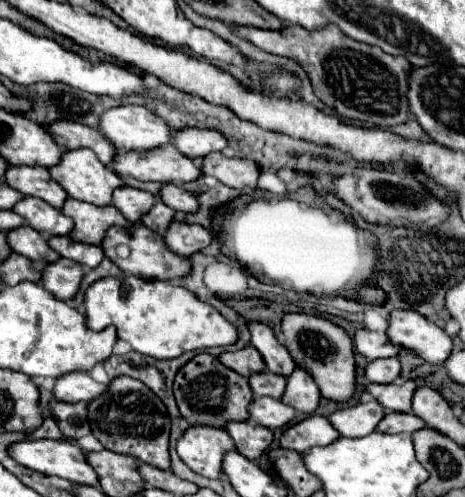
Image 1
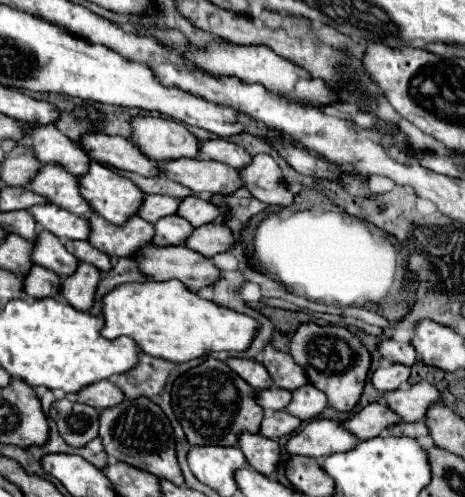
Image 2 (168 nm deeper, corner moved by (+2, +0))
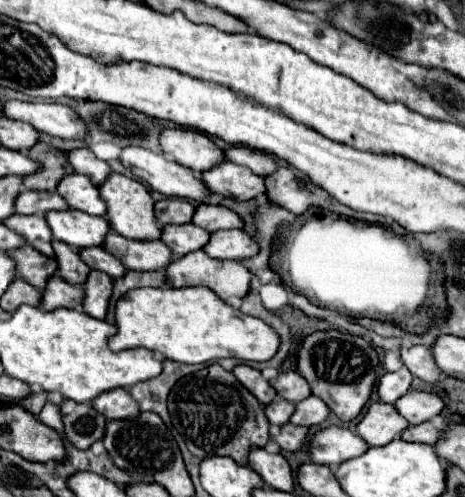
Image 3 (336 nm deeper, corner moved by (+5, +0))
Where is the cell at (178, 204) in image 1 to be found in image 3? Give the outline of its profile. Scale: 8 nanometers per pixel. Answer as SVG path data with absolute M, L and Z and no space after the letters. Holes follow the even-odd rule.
M200 204L192 216L192 222L208 232L216 230L228 230L228 228L242 228L242 220L236 212L232 212L226 206L212 206L212 204Z

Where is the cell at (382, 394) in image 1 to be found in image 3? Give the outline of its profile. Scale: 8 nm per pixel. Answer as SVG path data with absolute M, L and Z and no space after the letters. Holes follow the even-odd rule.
M410 390L394 406L410 424L422 424L432 416L440 414L440 410L444 408L442 398L438 394L422 390Z

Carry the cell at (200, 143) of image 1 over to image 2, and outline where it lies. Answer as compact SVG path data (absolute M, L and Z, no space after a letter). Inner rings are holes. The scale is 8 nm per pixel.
M215 138L215 140L207 140L201 146L201 158L203 160L217 160L223 164L229 164L237 170L245 168L251 164L251 156L235 142L229 142L225 138Z

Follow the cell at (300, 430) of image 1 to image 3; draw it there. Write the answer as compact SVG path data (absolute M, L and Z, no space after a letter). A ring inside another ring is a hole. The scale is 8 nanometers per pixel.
M330 426L330 428L320 428L314 432L308 444L308 450L310 450L312 462L338 466L342 460L360 456L362 450L366 450L366 446L368 444L352 430Z

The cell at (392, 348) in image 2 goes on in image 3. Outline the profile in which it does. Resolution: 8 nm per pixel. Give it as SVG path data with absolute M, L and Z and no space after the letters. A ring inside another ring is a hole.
M410 346L410 348L400 348L400 358L402 364L418 378L422 378L428 384L434 384L440 380L440 370L434 364L432 352L428 346Z

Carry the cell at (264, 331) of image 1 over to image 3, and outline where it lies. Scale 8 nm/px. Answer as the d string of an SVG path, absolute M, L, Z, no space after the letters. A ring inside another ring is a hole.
M286 370L286 372L280 372L278 376L274 376L270 380L270 384L274 386L274 390L278 392L278 396L282 396L284 400L290 400L290 402L298 402L306 396L310 396L310 386L308 382L296 372L296 370Z

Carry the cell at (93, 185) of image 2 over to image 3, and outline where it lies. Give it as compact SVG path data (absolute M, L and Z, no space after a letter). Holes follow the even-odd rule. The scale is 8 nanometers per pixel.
M110 174L98 186L98 192L108 206L106 208L106 220L108 220L112 230L116 230L118 234L122 234L124 238L130 238L130 240L160 238L162 226L156 222L156 216L154 216L154 200L142 182L128 178L128 176L122 176L122 174Z

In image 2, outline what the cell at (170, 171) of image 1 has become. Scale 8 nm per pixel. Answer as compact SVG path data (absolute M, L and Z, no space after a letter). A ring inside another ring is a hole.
M179 158L159 164L161 174L169 180L175 180L193 192L211 192L211 194L231 194L243 186L239 170L229 168L227 164L215 160L195 160Z

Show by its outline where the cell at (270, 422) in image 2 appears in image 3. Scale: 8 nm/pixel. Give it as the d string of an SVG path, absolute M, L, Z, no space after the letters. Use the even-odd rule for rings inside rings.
M290 422L282 424L280 426L280 432L276 436L272 436L270 440L274 444L278 444L282 450L288 450L288 452L296 452L304 446L306 442L306 434L308 434L308 428L304 426L294 426Z

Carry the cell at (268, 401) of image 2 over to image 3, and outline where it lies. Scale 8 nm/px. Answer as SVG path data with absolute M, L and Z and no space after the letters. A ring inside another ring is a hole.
M276 398L274 402L270 402L270 404L264 406L264 412L266 412L270 424L280 426L280 424L286 424L286 422L290 420L290 416L292 416L292 412L294 412L294 404L288 402L288 400Z

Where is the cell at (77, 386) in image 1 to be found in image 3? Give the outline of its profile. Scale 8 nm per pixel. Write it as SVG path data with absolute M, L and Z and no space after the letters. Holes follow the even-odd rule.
M114 388L110 392L102 392L98 398L90 402L102 416L108 420L116 418L126 418L126 416L136 416L138 404L132 400L132 396L124 388Z

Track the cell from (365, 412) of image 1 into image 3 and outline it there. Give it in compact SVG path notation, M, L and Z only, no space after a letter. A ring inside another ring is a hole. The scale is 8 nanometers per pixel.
M374 402L370 404L368 412L356 426L356 434L368 444L368 446L384 446L392 442L402 428L408 428L404 416L398 414L398 410L392 404Z

